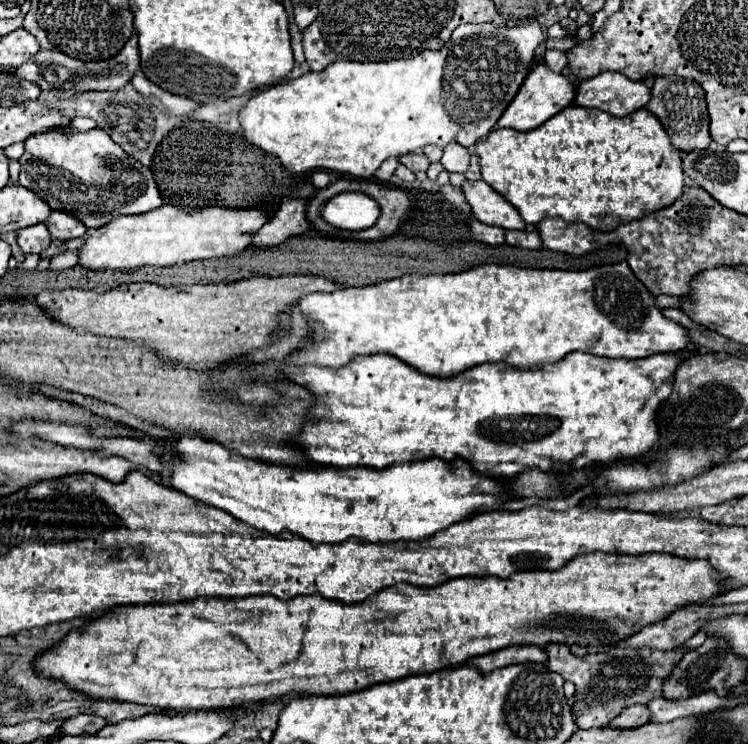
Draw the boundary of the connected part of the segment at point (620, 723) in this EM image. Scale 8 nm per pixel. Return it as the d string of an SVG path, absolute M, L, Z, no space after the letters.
M633 706L633 708L625 708L625 712L621 712L617 718L613 718L609 722L609 728L637 728L649 722L649 712L645 706Z

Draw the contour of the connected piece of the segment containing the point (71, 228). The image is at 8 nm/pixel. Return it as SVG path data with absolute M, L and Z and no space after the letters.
M51 212L49 218L45 220L47 230L55 240L69 240L69 238L81 238L87 228L77 222L77 218L65 214L65 212Z

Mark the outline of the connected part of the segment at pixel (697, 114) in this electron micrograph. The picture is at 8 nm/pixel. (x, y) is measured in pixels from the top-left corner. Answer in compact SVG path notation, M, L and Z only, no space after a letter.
M679 76L655 78L655 86L651 88L651 100L645 108L661 120L661 124L665 126L665 132L671 138L671 144L681 152L709 148L711 134L709 134L709 114L705 104L705 92L699 88L695 80L679 78Z

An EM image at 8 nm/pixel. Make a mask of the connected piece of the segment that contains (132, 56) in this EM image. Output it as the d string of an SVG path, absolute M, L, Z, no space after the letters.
M133 34L131 40L121 48L121 52L109 60L97 60L97 62L87 64L87 62L71 58L59 50L41 50L33 60L29 60L21 68L17 68L15 74L21 76L23 80L39 84L45 94L53 92L55 100L63 100L63 98L83 94L83 92L119 90L131 82L131 78L139 72L139 68L141 68L141 56L139 56L139 46L137 46L137 34Z

